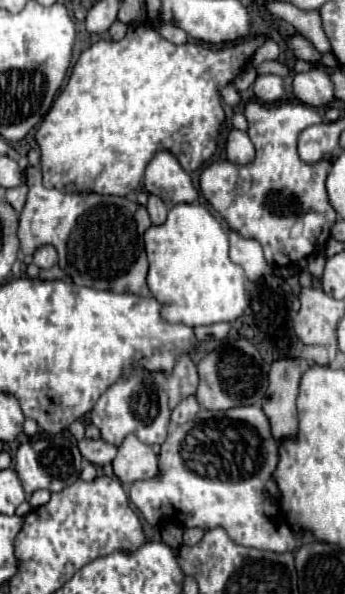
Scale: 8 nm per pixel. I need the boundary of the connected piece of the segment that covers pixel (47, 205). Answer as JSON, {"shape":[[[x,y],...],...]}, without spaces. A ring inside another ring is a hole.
{"shape":[[[27,167],[27,203],[19,217],[19,241],[23,255],[33,255],[41,245],[53,245],[59,253],[59,267],[73,279],[75,285],[127,291],[135,295],[149,295],[147,289],[147,255],[143,247],[143,233],[151,227],[149,213],[143,205],[125,197],[111,197],[99,193],[69,195],[41,185],[39,167]]]}

